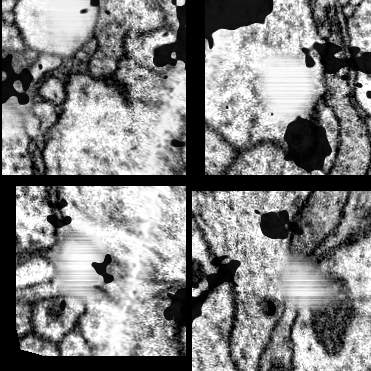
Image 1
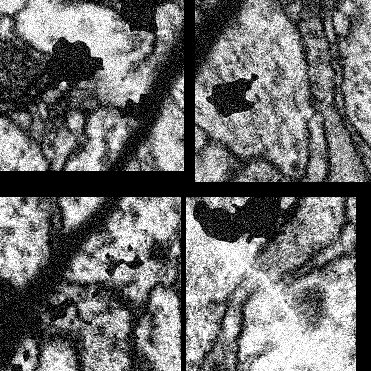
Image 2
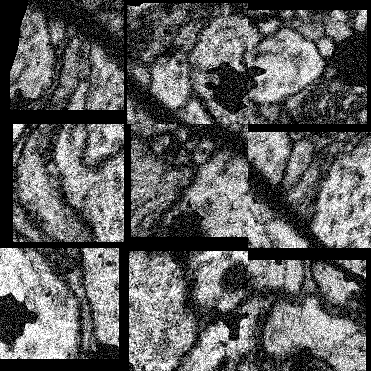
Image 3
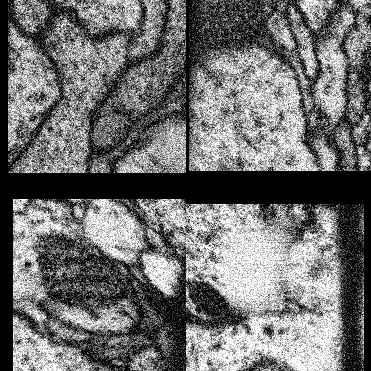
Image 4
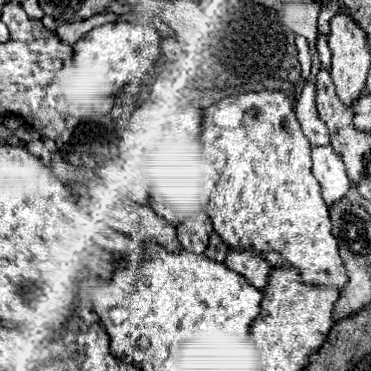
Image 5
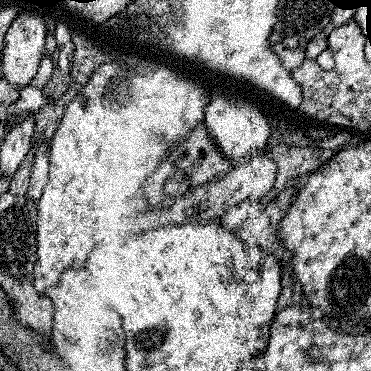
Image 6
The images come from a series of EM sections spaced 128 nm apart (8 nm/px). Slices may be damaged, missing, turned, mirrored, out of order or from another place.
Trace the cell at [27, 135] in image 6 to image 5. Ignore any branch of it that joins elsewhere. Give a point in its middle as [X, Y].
[350, 145]

